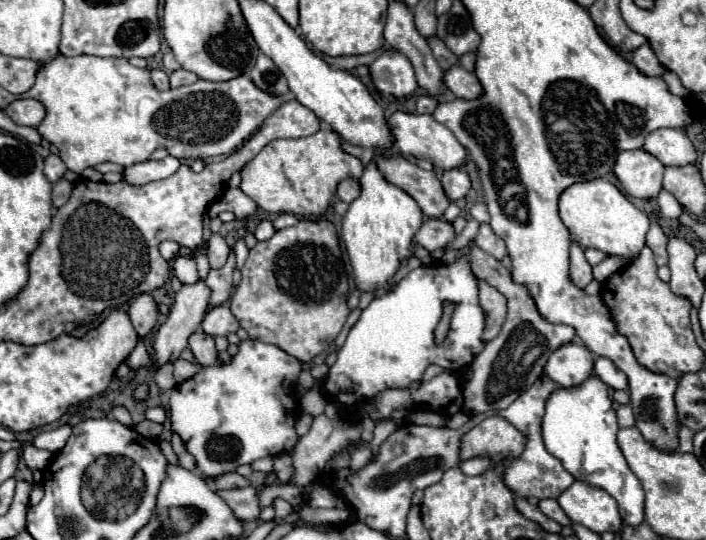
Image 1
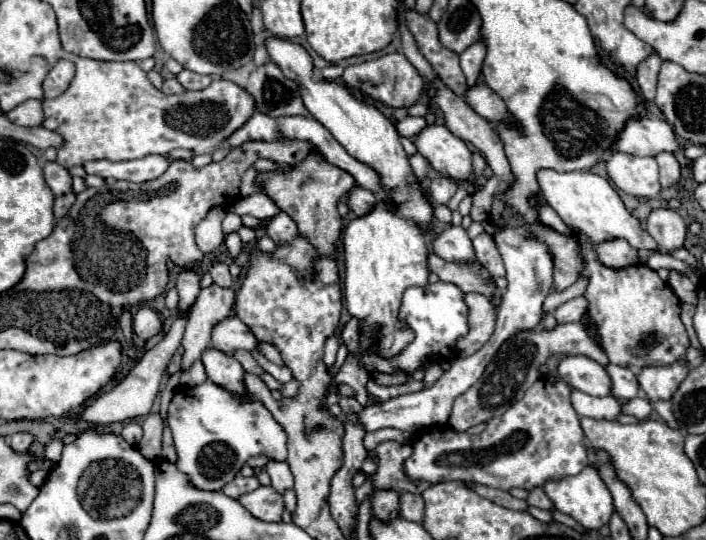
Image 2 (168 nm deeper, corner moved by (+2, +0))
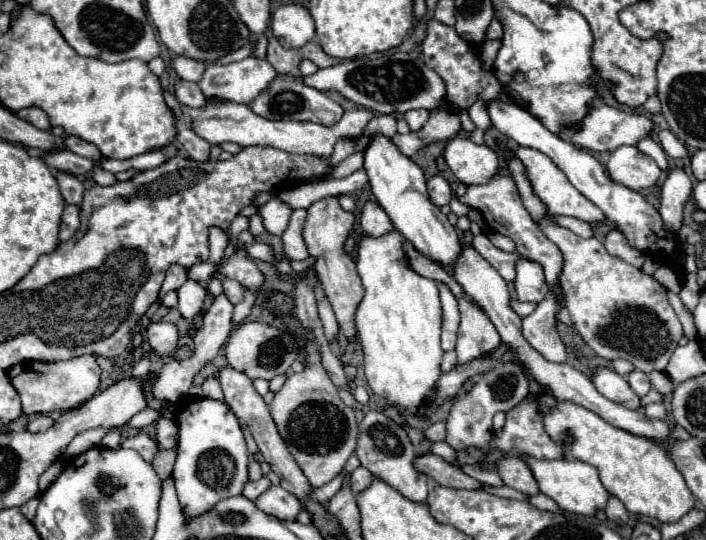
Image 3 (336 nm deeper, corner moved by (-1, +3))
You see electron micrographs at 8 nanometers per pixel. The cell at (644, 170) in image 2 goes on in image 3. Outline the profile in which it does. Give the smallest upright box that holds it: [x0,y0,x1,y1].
[606,146,660,190]

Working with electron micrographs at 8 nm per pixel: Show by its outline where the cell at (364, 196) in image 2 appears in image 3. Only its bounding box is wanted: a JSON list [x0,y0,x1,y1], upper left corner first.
[360,202,394,238]

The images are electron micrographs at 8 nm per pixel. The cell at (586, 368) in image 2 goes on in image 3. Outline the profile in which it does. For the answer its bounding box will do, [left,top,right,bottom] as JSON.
[592,368,642,410]

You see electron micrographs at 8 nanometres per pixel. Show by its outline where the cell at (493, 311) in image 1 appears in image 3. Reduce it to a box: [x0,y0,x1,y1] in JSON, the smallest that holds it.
[456,298,500,364]

